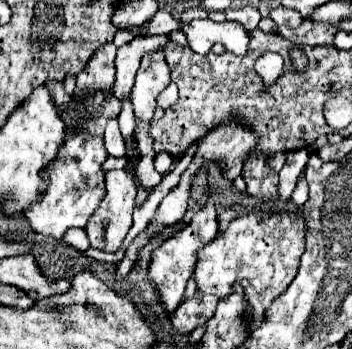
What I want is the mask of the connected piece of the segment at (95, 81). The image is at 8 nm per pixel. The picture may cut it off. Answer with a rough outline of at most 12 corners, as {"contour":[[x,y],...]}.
{"contour":[[114,42],[102,44],[84,72],[76,76],[82,88],[110,92],[114,84]]}

